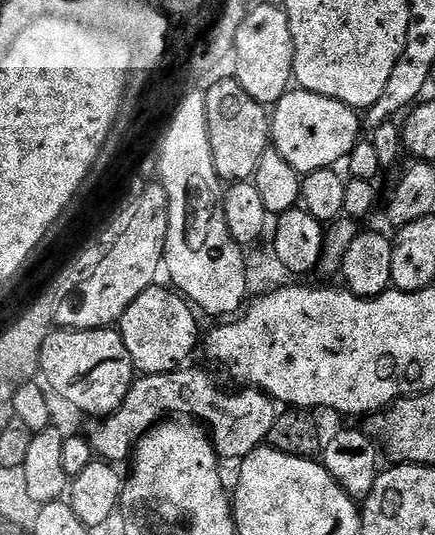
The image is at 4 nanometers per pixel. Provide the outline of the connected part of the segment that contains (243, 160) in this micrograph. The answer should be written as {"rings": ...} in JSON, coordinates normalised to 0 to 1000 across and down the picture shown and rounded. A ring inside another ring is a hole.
{"rings":[[[543,146],[483,159],[469,172],[478,215],[478,256],[497,323],[517,342],[570,340],[595,297],[623,267],[623,219],[607,194],[586,189]]]}

